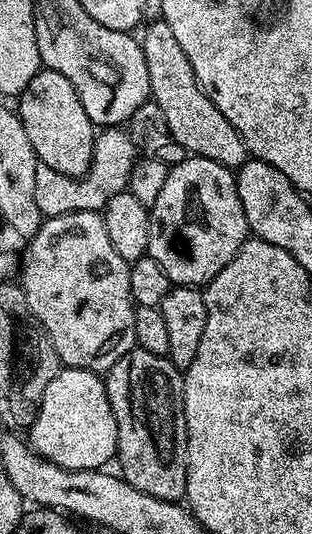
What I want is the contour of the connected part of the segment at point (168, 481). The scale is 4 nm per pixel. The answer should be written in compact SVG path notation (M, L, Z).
M137 347L128 350L123 357L116 359L111 369L105 370L106 394L108 403L112 407L112 415L116 419L116 435L118 436L118 452L116 465L119 465L120 476L127 481L136 491L144 491L144 495L152 495L152 499L164 499L165 501L181 502L186 496L186 416L184 415L184 387L182 386L183 370L171 363L169 357L152 355L152 351L144 351Z

